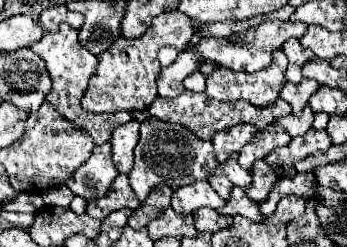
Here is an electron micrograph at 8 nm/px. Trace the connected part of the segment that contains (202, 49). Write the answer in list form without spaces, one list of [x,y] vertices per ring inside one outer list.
[[[276,20],[276,22],[262,22],[254,28],[248,28],[242,34],[234,34],[230,38],[212,38],[212,36],[202,38],[194,48],[180,52],[172,66],[162,68],[160,78],[158,78],[158,94],[164,98],[180,96],[180,92],[184,92],[184,86],[182,86],[184,78],[198,72],[202,62],[216,62],[224,68],[232,68],[234,72],[258,72],[272,62],[274,50],[280,50],[288,38],[302,38],[306,28],[308,26],[304,22],[280,22],[280,20]]]

